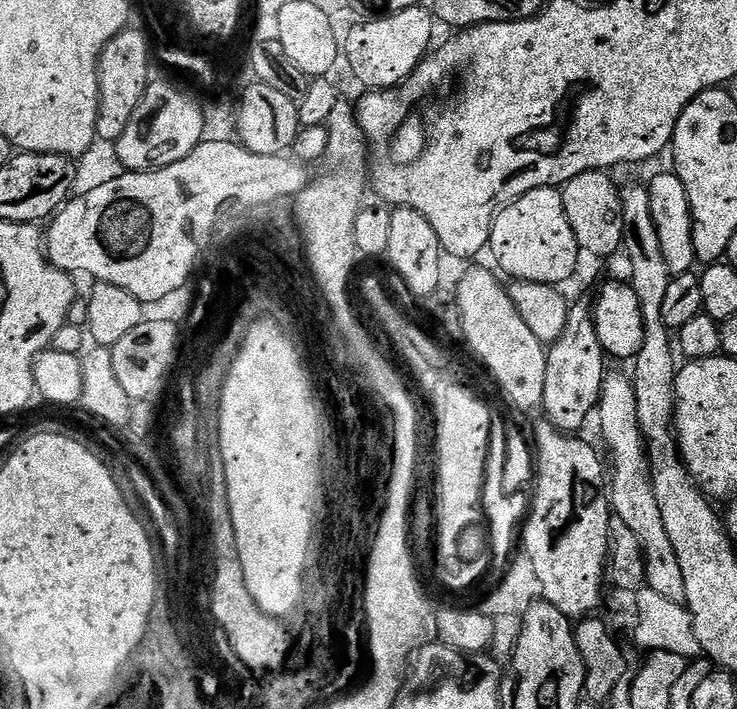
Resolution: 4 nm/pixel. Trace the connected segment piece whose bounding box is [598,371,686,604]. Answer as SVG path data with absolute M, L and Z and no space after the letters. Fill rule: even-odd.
M609 371L604 377L604 389L600 392L598 420L600 416L600 436L608 447L607 459L610 461L610 507L615 519L621 525L629 527L637 539L645 560L646 586L657 594L662 594L669 602L684 604L686 581L682 578L682 566L678 564L678 554L674 554L674 545L666 534L666 525L662 523L662 510L658 510L658 498L654 498L652 489L652 469L648 467L648 453L644 435L638 426L638 398L634 394L631 375L625 372Z

